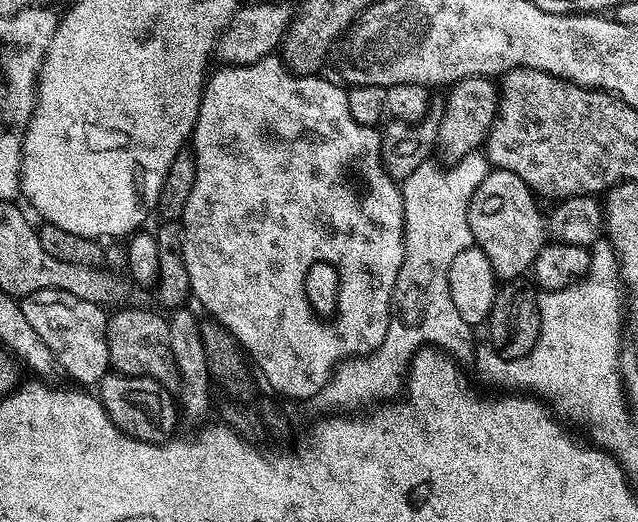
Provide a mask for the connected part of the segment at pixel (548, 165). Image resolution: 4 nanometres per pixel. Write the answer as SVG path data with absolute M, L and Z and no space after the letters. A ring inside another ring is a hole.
M523 67L511 69L501 81L494 126L484 142L485 160L489 164L491 161L495 170L503 169L516 175L525 188L527 185L531 189L531 194L553 199L601 194L598 165L586 165L590 157L586 157L586 149L582 149L587 90L571 80ZM574 141L578 141L578 149L574 149ZM574 161L582 161L582 165L574 165Z

